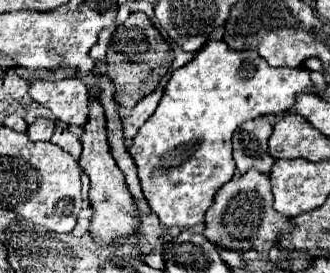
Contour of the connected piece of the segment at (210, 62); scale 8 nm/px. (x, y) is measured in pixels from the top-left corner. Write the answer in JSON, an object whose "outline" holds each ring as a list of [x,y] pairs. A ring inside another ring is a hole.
{"outline":[[[207,41],[207,45],[187,65],[173,71],[155,113],[139,129],[129,147],[139,169],[145,199],[159,221],[165,227],[193,227],[203,223],[203,215],[211,207],[213,195],[235,175],[231,153],[233,131],[247,119],[285,113],[295,103],[295,93],[307,91],[311,85],[309,69],[273,69],[257,51],[231,51],[225,41]]]}

